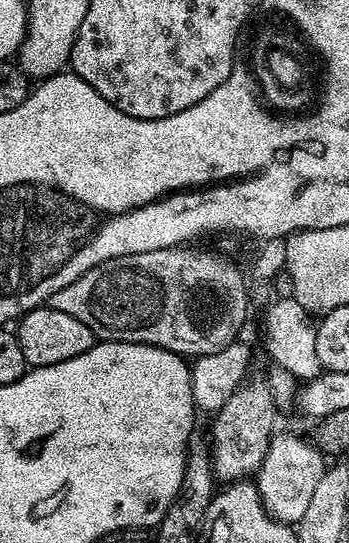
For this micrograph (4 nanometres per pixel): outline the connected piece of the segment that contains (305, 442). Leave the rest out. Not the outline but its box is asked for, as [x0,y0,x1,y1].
[256,433,328,524]

